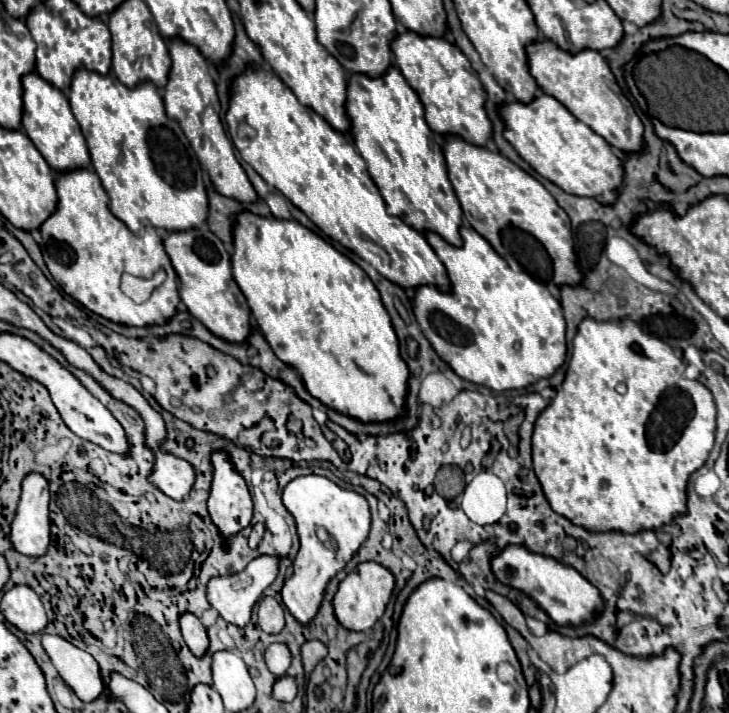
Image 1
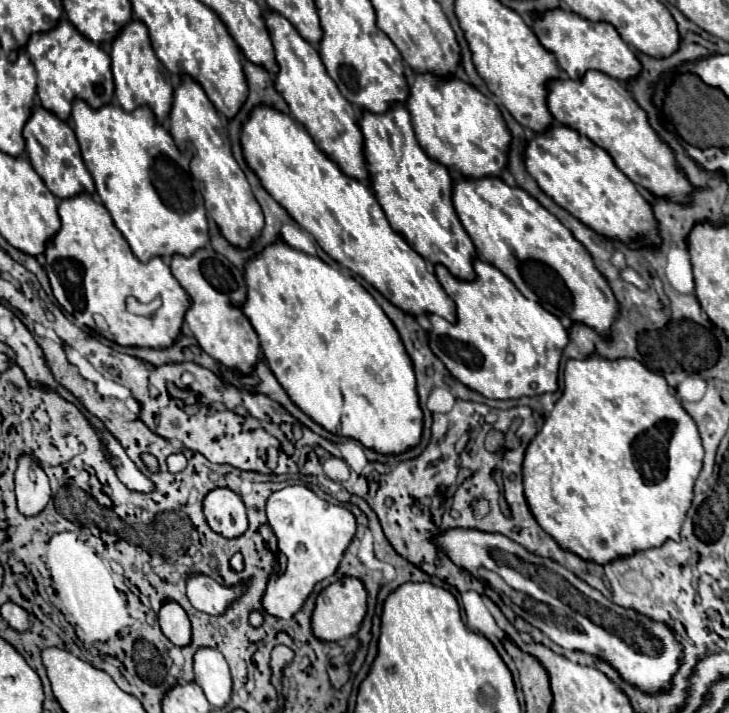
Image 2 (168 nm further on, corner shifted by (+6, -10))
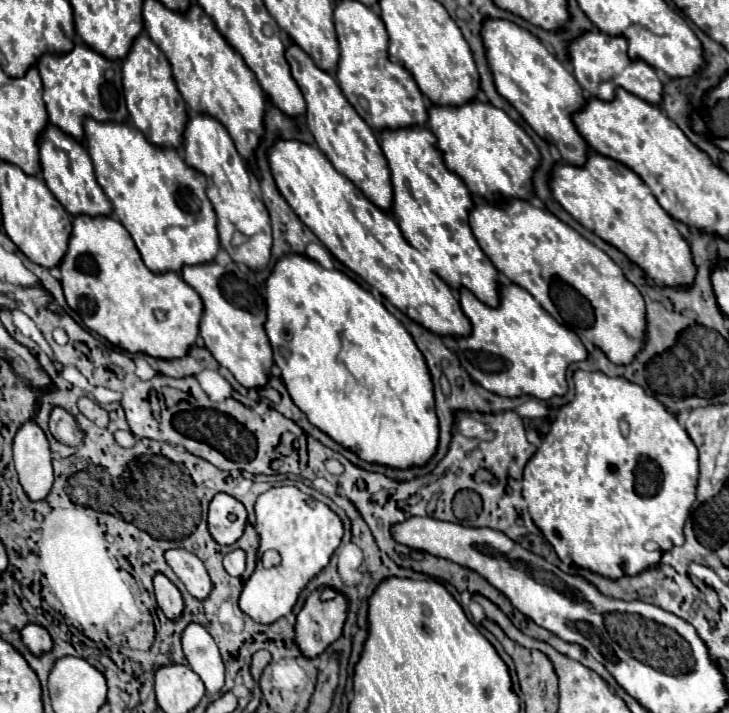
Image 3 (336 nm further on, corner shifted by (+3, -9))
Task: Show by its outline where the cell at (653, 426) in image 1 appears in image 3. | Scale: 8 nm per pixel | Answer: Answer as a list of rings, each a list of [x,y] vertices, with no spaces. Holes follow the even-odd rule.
[[[578,370],[574,374],[574,386],[576,386],[576,396],[570,404],[562,406],[558,410],[558,418],[552,424],[550,432],[544,436],[540,448],[536,450],[536,454],[530,458],[530,462],[524,468],[524,486],[522,486],[522,496],[528,502],[528,512],[534,520],[534,524],[540,528],[540,532],[544,534],[544,538],[552,544],[552,548],[556,550],[558,558],[566,564],[574,564],[580,566],[584,570],[592,570],[594,574],[600,574],[604,578],[622,578],[624,574],[628,576],[636,576],[652,566],[658,566],[662,552],[674,548],[674,546],[682,546],[684,544],[684,534],[682,528],[686,524],[690,506],[696,500],[696,480],[698,480],[698,450],[692,444],[688,432],[678,424],[676,416],[668,414],[666,408],[650,394],[644,392],[642,386],[632,384],[624,378],[610,378],[602,372],[582,372]],[[620,422],[628,424],[628,434],[622,434]],[[646,542],[654,542],[658,546],[658,550],[646,550]]]

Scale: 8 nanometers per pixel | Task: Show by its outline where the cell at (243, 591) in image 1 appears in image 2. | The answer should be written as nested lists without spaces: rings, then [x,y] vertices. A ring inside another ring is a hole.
[[[191,575],[187,579],[187,597],[197,611],[209,615],[225,615],[225,611],[245,593],[247,581],[239,581],[235,585],[221,585],[207,575]]]

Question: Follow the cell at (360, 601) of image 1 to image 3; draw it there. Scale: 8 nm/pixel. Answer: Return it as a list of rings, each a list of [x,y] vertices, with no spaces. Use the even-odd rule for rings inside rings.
[[[316,590],[306,598],[294,626],[296,644],[306,658],[316,658],[326,650],[326,646],[340,638],[346,610],[348,602],[342,594],[338,594],[334,600],[322,602],[320,590]]]

